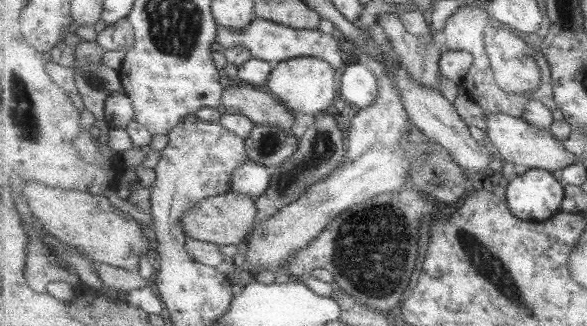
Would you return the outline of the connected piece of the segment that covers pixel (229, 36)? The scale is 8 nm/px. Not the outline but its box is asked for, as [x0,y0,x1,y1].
[216,17,343,72]

